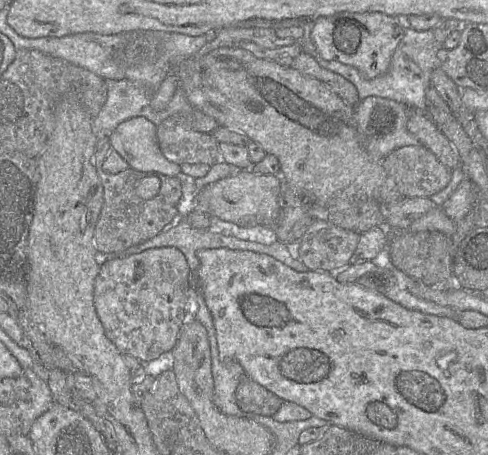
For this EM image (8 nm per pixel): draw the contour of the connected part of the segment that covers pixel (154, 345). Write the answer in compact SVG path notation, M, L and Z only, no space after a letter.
M176 247L149 248L139 253L110 257L100 265L94 284L94 306L106 336L122 354L134 356L142 362L172 351L182 325L188 319L186 302L192 278L185 255Z

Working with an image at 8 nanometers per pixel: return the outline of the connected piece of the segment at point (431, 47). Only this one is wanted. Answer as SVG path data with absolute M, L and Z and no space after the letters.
M310 21L303 25L304 34L302 38L297 41L300 43L301 52L303 51L311 55L321 67L339 74L351 82L356 87L360 100L363 100L366 97L376 96L402 103L413 108L415 111L425 111L426 91L431 85L431 74L433 70L441 65L441 61L437 57L437 50L442 47L442 45L435 42L432 29L415 30L411 27L405 28L404 35L394 51L388 70L376 78L366 79L356 68L342 64L338 61L324 60L319 55L317 48L311 39L311 31L314 22L315 21Z

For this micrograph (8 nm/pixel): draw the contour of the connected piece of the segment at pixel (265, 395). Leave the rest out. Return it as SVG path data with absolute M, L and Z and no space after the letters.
M245 373L237 386L235 397L242 411L263 416L273 416L284 403L283 399L246 376Z

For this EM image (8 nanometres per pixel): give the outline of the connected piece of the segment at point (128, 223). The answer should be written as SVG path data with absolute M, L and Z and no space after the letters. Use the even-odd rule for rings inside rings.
M97 135L94 153L94 165L103 185L103 206L95 226L94 244L103 254L122 254L127 248L142 243L163 231L174 223L181 214L185 216L182 205L182 185L178 177L160 173L147 173L131 167L118 173L108 173L102 164L111 150L108 135ZM150 175L156 175L161 182L158 194L148 200L140 198L136 188L140 181Z

